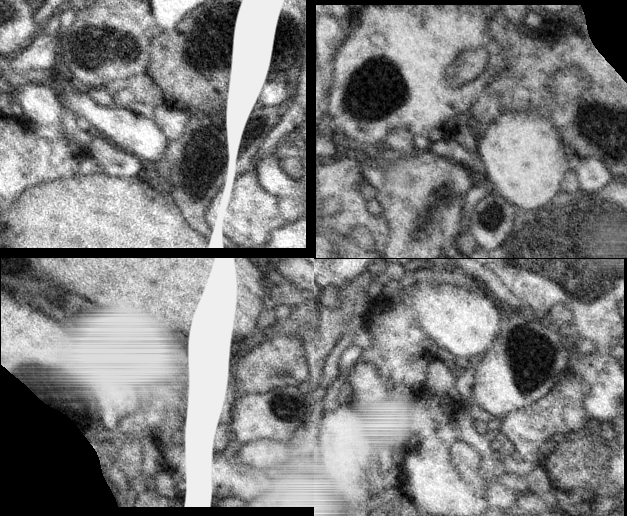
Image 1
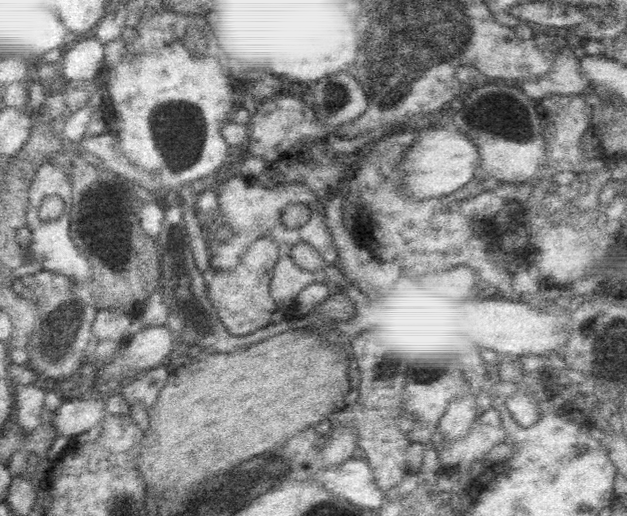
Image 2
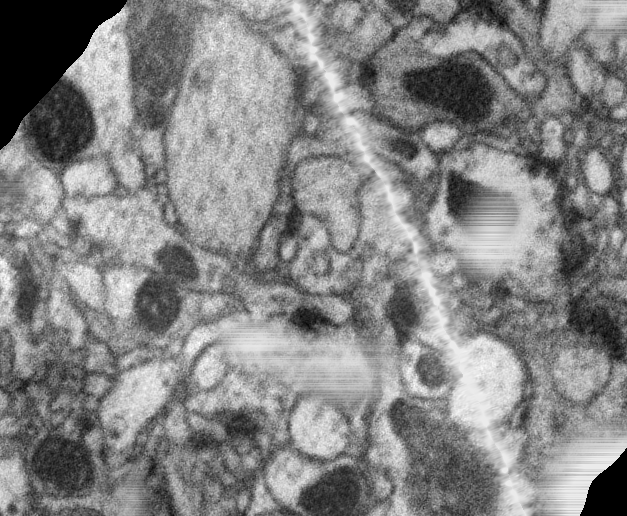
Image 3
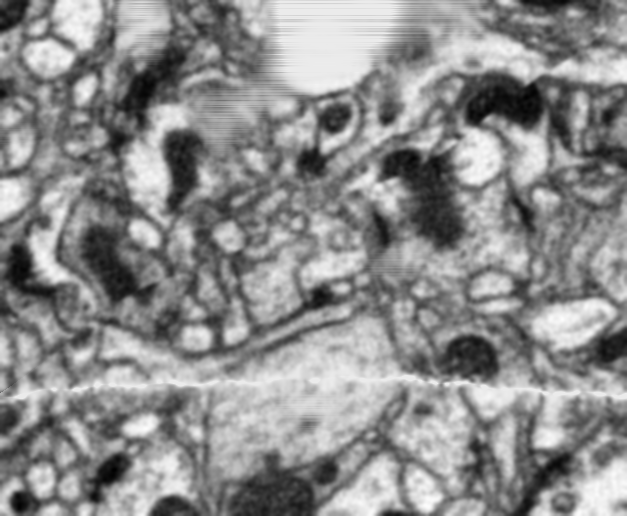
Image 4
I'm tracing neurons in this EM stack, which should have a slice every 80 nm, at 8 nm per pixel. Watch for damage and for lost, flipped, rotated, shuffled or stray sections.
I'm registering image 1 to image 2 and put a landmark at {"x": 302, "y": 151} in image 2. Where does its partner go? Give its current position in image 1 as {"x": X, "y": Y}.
{"x": 420, "y": 215}

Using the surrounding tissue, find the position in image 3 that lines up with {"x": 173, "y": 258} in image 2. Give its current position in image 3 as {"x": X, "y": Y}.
{"x": 389, "y": 138}

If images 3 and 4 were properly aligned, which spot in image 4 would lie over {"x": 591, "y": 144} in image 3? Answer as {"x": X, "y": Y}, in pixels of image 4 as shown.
{"x": 67, "y": 109}

